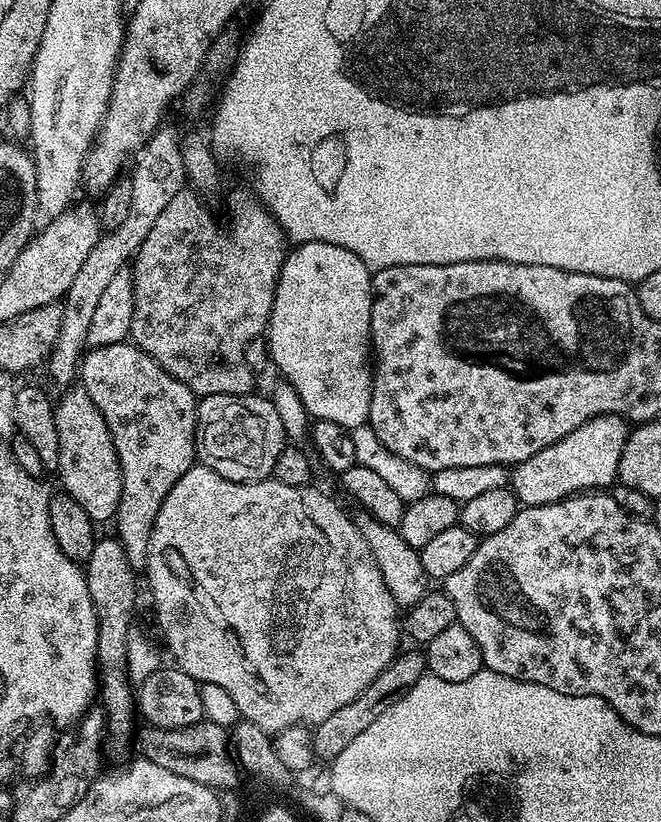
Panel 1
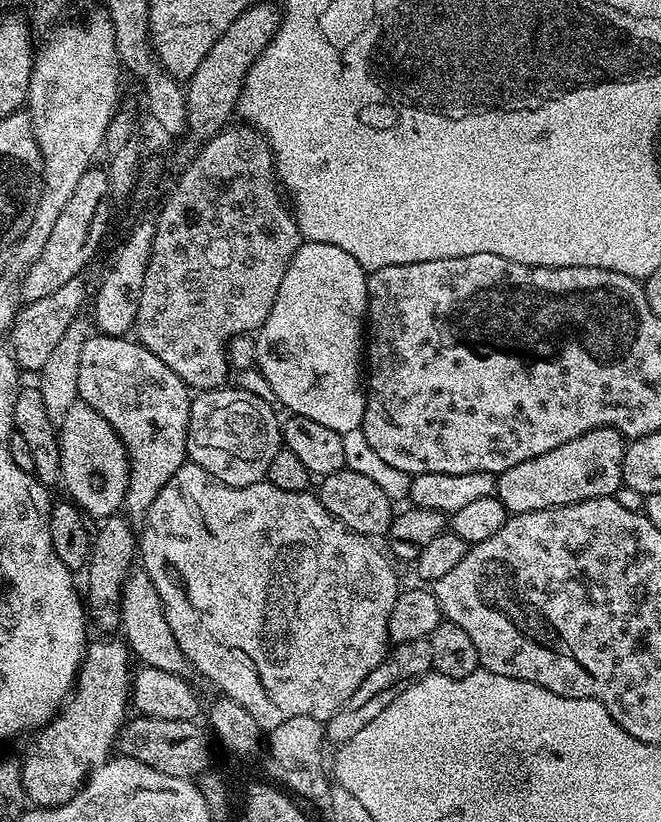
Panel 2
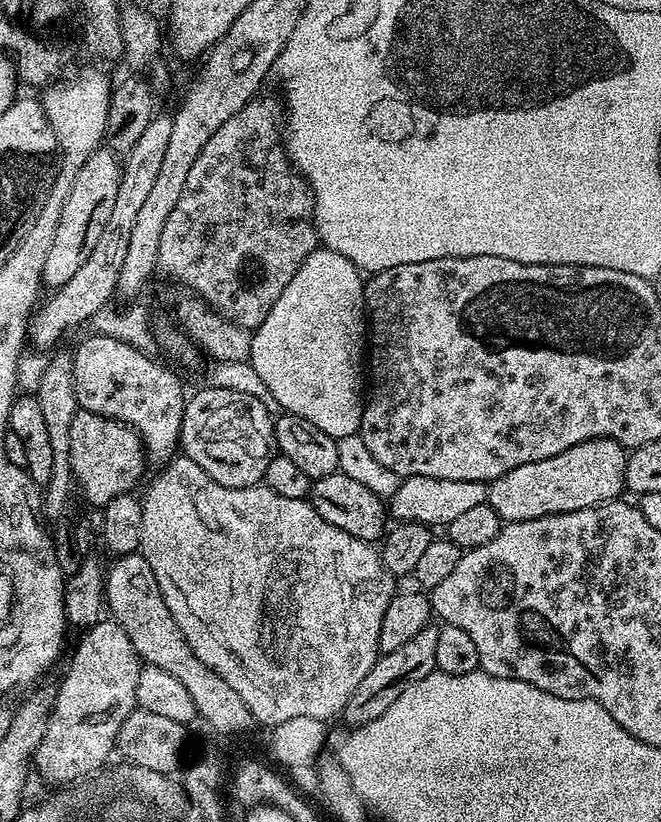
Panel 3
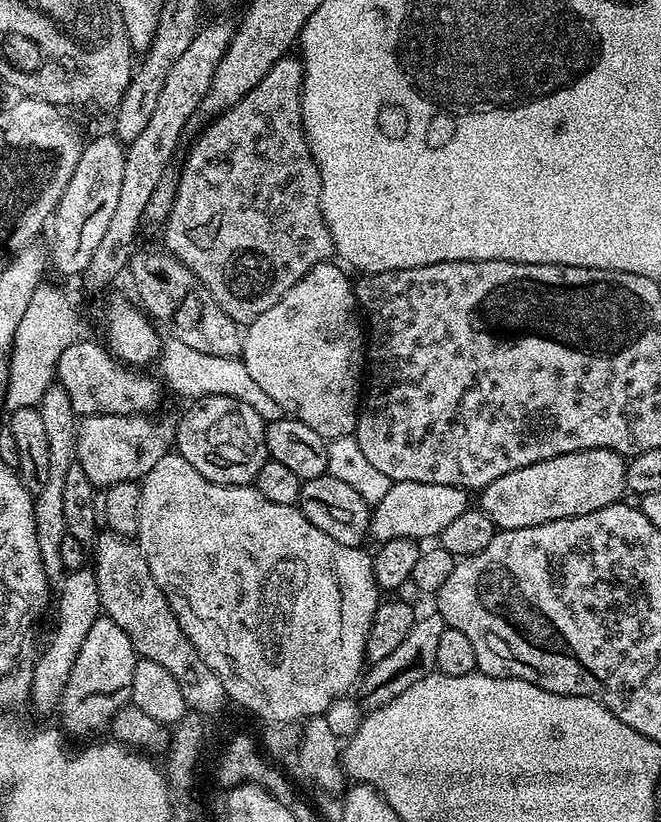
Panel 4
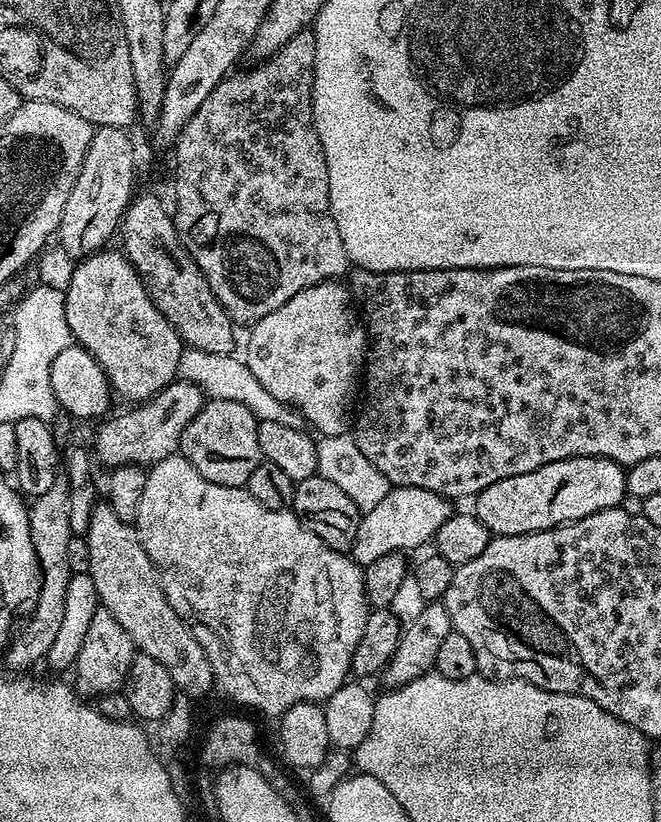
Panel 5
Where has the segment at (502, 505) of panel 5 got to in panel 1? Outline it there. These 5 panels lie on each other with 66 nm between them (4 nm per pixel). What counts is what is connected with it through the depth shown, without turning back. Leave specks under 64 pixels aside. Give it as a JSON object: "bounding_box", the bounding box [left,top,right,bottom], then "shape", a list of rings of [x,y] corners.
{"bounding_box":[511,416,629,508],"shape":[[[595,416],[582,422],[582,426],[578,426],[578,430],[570,430],[570,434],[566,434],[566,438],[546,446],[546,450],[538,450],[538,454],[526,458],[526,462],[517,464],[511,469],[512,493],[516,495],[521,505],[533,508],[534,506],[553,504],[559,500],[567,500],[569,496],[593,490],[611,489],[611,484],[615,485],[620,475],[620,459],[622,450],[626,450],[629,431],[629,421],[620,416]]]}

